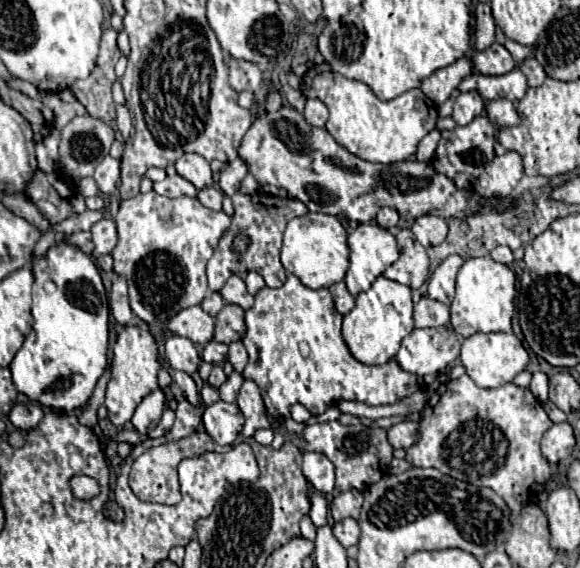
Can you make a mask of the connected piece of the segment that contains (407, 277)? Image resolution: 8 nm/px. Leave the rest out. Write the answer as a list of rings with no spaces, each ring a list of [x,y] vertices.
[[[400,229],[396,239],[400,247],[400,259],[386,269],[384,277],[408,285],[410,289],[418,289],[430,273],[430,259],[426,255],[426,249],[416,241],[410,229]]]

